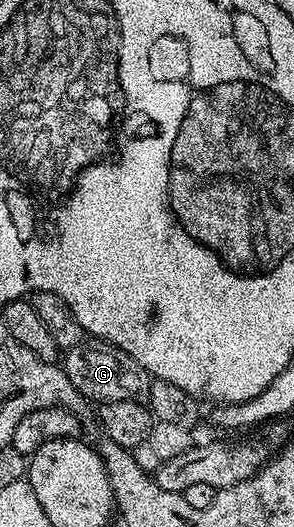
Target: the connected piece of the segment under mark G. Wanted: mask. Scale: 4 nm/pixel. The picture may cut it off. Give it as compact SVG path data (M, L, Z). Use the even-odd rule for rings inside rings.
M101 340L84 341L80 346L69 348L64 355L62 368L72 385L89 402L115 403L124 400L145 400L150 393L152 377L132 357L118 347Z

